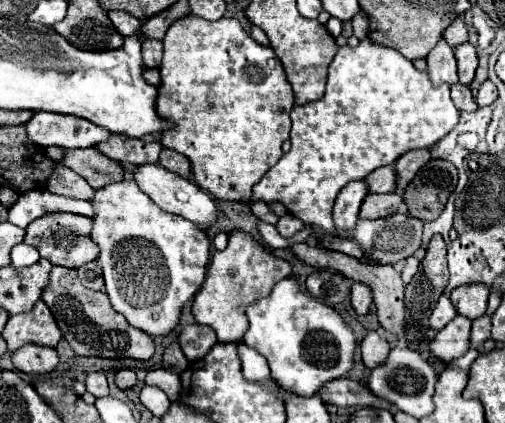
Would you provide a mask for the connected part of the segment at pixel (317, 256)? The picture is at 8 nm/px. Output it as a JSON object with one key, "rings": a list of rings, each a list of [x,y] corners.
{"rings":[[[294,243],[290,249],[296,257],[300,257],[308,265],[314,265],[318,269],[334,269],[334,271],[338,271],[338,273],[354,279],[354,281],[362,281],[362,283],[370,285],[374,291],[374,305],[376,305],[380,327],[384,327],[396,335],[400,335],[404,331],[404,325],[406,325],[406,319],[404,319],[404,283],[400,279],[400,273],[392,265],[370,265],[370,263],[358,261],[354,257],[348,257],[340,251],[324,249],[320,245],[308,247],[306,243]]]}

